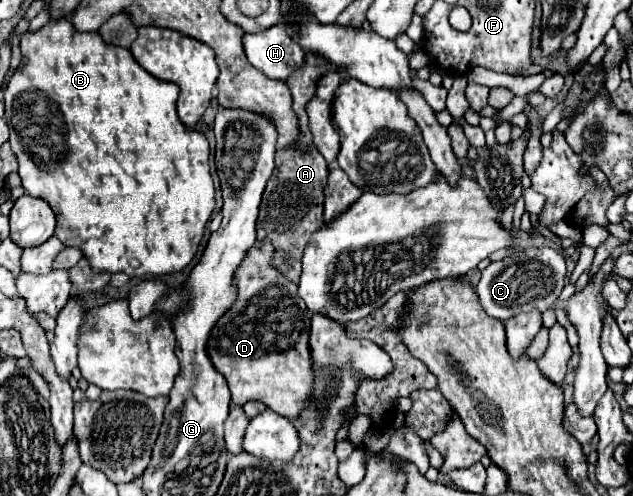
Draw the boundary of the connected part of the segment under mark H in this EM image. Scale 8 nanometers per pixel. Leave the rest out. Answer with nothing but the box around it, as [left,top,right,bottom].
[244,24,306,80]

